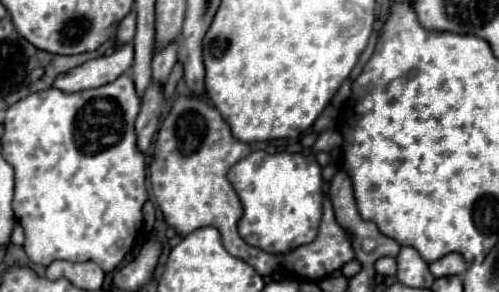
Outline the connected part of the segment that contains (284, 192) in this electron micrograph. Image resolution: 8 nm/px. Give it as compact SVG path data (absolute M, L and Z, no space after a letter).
M251 152L229 170L229 182L243 204L243 216L237 224L241 238L269 254L287 254L317 236L323 202L321 166L315 156L303 154L267 154Z

